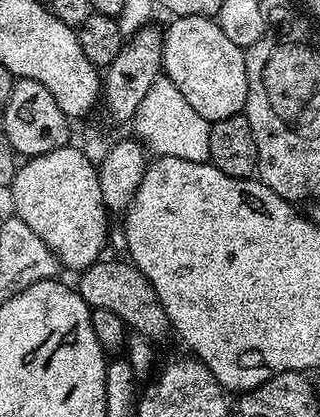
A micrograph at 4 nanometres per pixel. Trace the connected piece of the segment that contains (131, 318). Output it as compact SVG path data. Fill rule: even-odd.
M98 260L80 271L78 278L81 279L75 282L77 293L93 310L117 313L132 333L141 334L150 342L160 344L168 334L171 334L171 327L163 304L159 304L155 288L151 288L147 276L143 276L143 272L139 272L137 267L128 261L105 261Z

